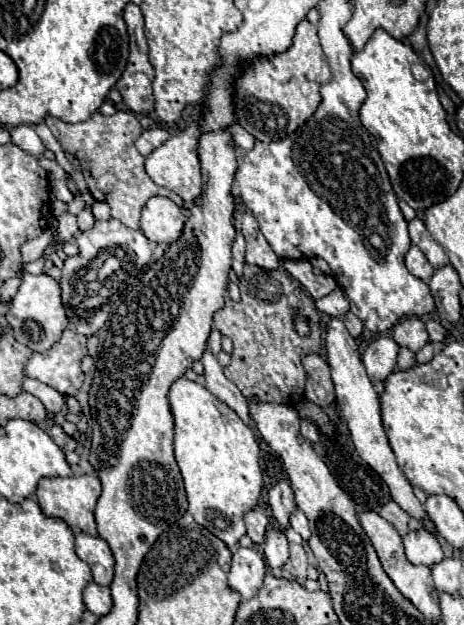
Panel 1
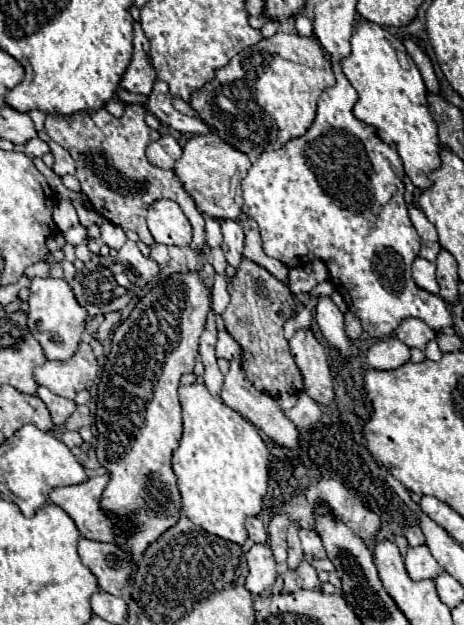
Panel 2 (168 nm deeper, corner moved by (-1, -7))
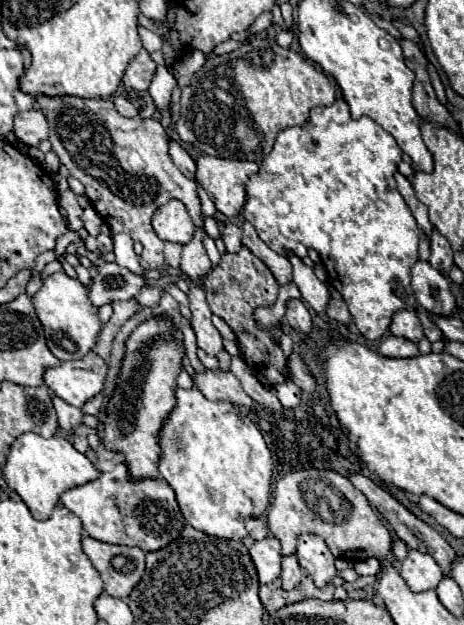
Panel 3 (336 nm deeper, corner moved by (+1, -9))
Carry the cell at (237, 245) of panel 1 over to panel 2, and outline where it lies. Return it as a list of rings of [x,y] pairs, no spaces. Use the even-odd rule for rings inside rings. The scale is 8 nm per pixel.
[[[224,220],[222,222],[222,234],[224,234],[224,242],[222,242],[224,256],[226,256],[230,266],[238,268],[240,260],[242,260],[242,248],[244,248],[242,226],[236,220]]]

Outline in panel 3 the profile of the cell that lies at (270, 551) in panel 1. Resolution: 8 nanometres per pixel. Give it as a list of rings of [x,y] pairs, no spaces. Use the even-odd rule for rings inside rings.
[[[300,470],[278,480],[274,502],[268,512],[268,528],[282,544],[282,556],[296,550],[296,538],[304,532],[318,534],[326,540],[336,558],[360,562],[366,558],[384,560],[392,548],[392,538],[382,524],[378,510],[370,506],[366,496],[352,482],[334,470]]]

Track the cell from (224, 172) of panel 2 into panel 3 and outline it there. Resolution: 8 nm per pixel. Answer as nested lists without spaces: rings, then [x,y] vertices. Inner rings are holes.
[[[204,154],[196,158],[196,182],[208,192],[216,210],[226,218],[240,214],[246,202],[244,180],[256,172],[256,162],[226,160]]]

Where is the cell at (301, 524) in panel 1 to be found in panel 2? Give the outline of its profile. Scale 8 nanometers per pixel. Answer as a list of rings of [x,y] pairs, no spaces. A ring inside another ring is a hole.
[[[300,528],[300,540],[302,540],[302,548],[304,548],[306,556],[318,558],[318,560],[326,558],[326,550],[322,546],[322,540],[320,540],[320,536],[314,530]]]

